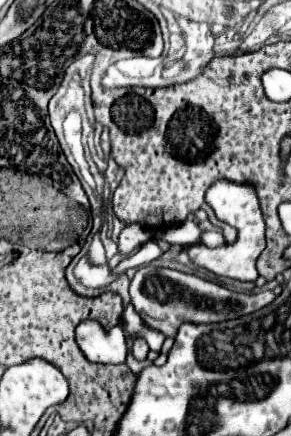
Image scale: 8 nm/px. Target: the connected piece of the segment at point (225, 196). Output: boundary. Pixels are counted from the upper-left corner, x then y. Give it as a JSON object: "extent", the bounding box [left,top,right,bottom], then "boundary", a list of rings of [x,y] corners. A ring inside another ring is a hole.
{"extent":[188,180,266,282],"boundary":[[[218,180],[206,192],[206,202],[214,208],[216,216],[222,222],[232,224],[238,230],[238,238],[230,246],[218,246],[218,248],[192,246],[188,250],[188,256],[194,262],[198,262],[200,268],[206,268],[206,270],[210,270],[218,276],[226,276],[226,278],[242,280],[242,282],[254,282],[258,278],[256,258],[260,256],[260,252],[266,247],[266,225],[254,188],[250,184],[236,184],[236,182],[230,182],[230,180]]]}

